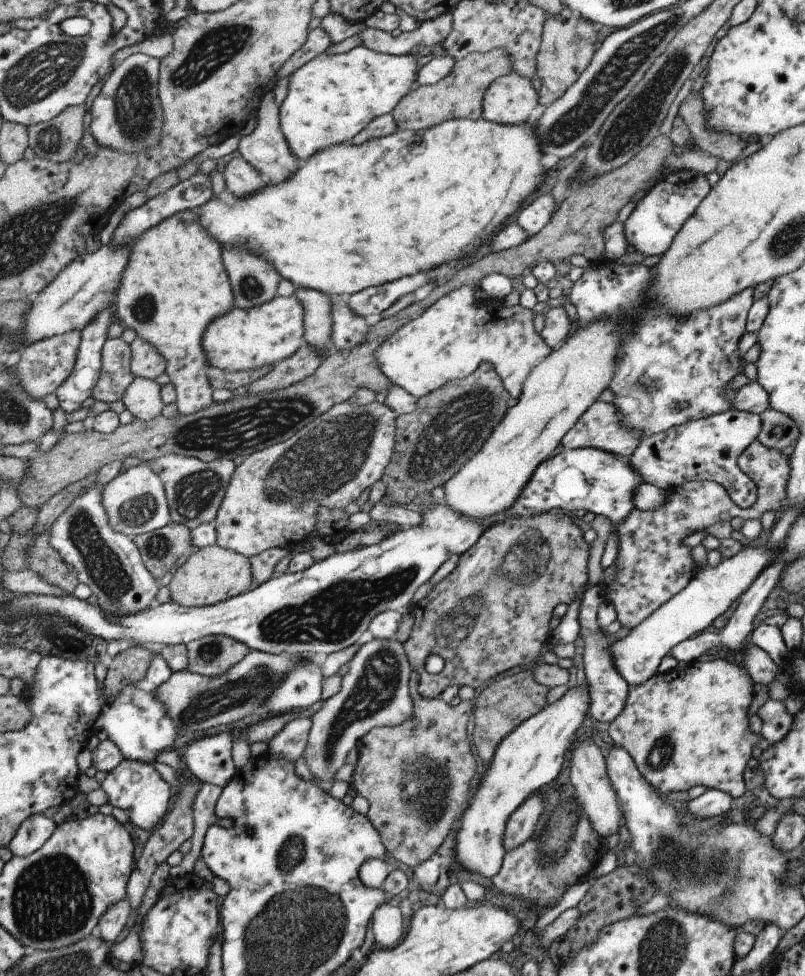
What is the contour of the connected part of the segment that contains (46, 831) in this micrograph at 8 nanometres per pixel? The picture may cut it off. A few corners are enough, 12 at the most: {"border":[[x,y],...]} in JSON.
{"border":[[29,815],[15,829],[13,857],[35,852],[55,828],[51,817]]}

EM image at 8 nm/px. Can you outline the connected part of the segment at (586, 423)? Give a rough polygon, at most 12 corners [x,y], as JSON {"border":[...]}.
{"border":[[599,399],[561,437],[563,450],[585,446],[627,460],[640,432]]}

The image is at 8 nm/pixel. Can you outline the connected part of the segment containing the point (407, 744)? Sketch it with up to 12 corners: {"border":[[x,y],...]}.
{"border":[[472,700],[361,736],[351,790],[395,860],[427,860],[468,801]]}

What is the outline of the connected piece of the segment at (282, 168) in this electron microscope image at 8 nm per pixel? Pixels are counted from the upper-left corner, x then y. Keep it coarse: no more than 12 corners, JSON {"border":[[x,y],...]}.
{"border":[[271,92],[256,104],[256,125],[237,144],[269,186],[300,167],[281,132]]}

